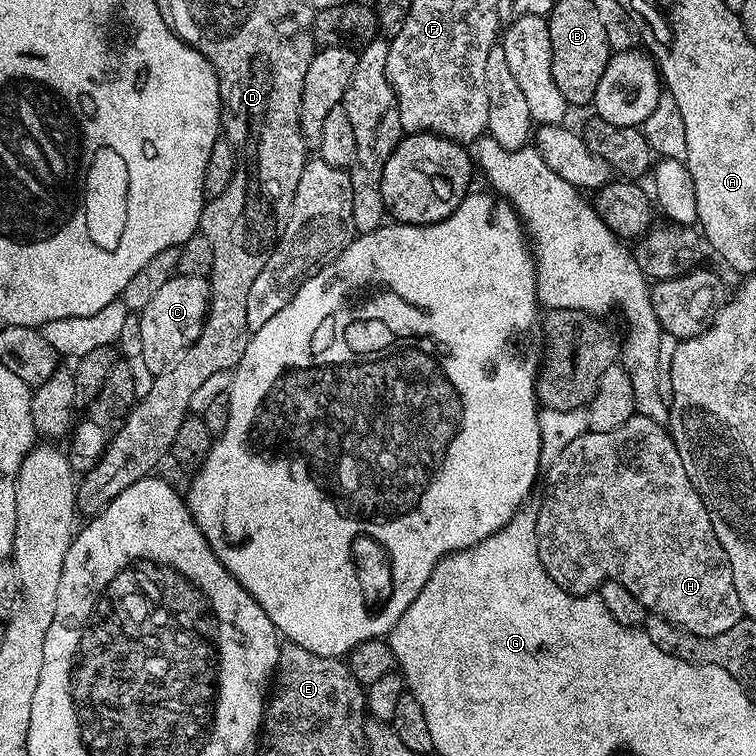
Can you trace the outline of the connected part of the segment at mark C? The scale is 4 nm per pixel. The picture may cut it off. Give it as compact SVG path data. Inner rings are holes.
M179 274L165 282L144 309L138 313L142 328L142 354L150 370L159 374L165 372L198 338L208 317L208 298L212 295L212 285L202 277L182 276Z

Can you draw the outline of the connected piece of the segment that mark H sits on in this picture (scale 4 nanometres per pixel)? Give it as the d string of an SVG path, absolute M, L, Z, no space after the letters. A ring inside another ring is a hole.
M633 414L631 418L625 422L625 424L623 424L622 426L618 426L617 428L615 428L614 430L610 430L609 432L594 432L591 430L583 432L583 434L580 435L578 438L574 438L574 442L570 442L570 446L566 446L566 450L562 450L562 454L558 454L558 458L556 460L551 461L551 463L547 465L546 475L543 477L542 480L542 488L543 484L544 497L542 497L540 500L540 509L535 509L534 512L536 518L536 541L538 542L538 558L542 562L542 566L546 570L546 574L550 574L550 578L558 586L562 586L562 590L571 592L574 596L587 596L589 594L595 593L597 591L596 587L598 587L599 584L604 584L607 582L607 580L617 580L617 582L620 583L622 587L628 589L629 594L632 595L633 598L636 599L642 607L649 608L649 610L652 611L654 615L661 616L662 619L670 620L672 623L682 628L685 628L685 633L698 637L722 634L726 630L730 630L730 626L734 626L740 619L742 619L742 613L740 610L740 599L738 598L738 590L734 590L734 578L732 577L732 571L730 570L730 566L728 565L728 559L726 558L726 554L722 550L722 546L718 542L718 538L714 534L714 526L710 522L710 516L704 506L704 503L702 502L702 498L694 490L694 486L690 482L690 478L686 478L686 466L682 466L682 458L678 454L678 450L676 449L676 443L672 441L671 435L669 435L669 433L666 431L664 424L659 424L656 421L652 421L650 417Z

